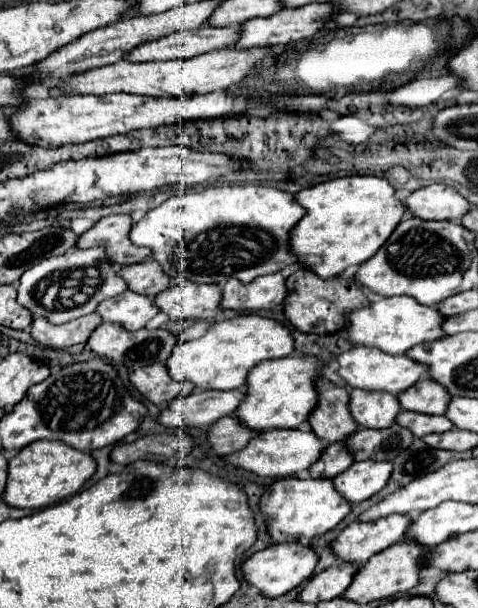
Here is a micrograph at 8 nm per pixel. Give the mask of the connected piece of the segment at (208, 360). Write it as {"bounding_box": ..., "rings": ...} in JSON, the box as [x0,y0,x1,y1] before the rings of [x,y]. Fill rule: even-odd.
{"bounding_box":[168,314,294,390],"rings":[[[238,314],[230,320],[214,322],[210,330],[198,340],[180,342],[174,348],[168,366],[172,378],[192,382],[202,390],[232,390],[246,386],[246,376],[258,362],[284,358],[292,352],[294,338],[282,322],[258,314]]]}

